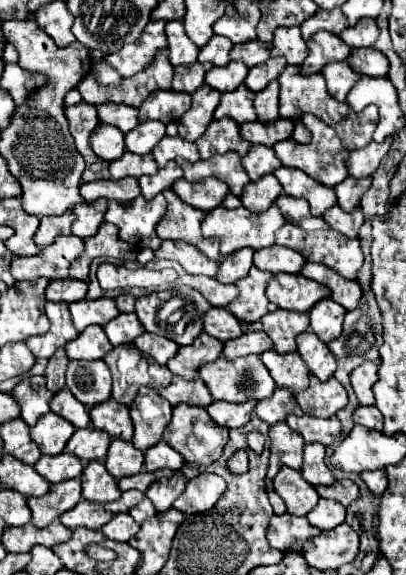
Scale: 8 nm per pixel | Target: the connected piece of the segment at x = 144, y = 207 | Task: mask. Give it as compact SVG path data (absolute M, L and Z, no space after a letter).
M159 193L151 201L143 199L143 195L133 199L133 203L109 201L105 221L113 223L119 229L123 241L133 243L139 249L149 247L155 251L161 245L161 239L155 233L155 223L163 217L165 207L167 203L163 193Z

